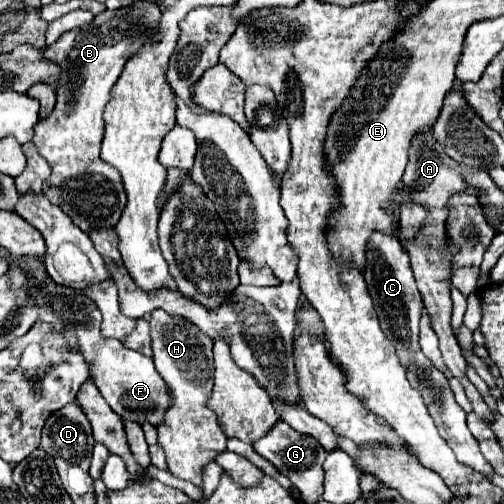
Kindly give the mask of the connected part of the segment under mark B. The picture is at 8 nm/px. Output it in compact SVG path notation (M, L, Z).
M135 2L135 6L125 6L125 8L119 8L113 12L105 10L105 12L97 14L93 22L81 26L79 30L63 34L53 46L45 48L45 58L49 58L61 66L61 82L57 88L55 110L51 112L51 116L37 122L35 136L33 136L33 144L37 146L39 154L51 164L51 170L53 170L53 174L49 176L49 180L43 186L43 194L53 204L61 206L61 210L65 210L65 214L69 214L73 224L79 226L87 234L89 234L89 222L93 224L93 228L99 228L99 230L115 228L115 224L119 222L121 212L127 204L121 176L117 174L117 170L113 170L109 164L105 164L99 158L99 148L101 148L101 140L105 134L103 112L105 112L105 106L109 104L111 88L115 86L117 78L121 76L127 60L131 56L135 56L145 46L145 42L147 44L153 42L153 38L159 34L159 22L161 22L161 10L155 2Z

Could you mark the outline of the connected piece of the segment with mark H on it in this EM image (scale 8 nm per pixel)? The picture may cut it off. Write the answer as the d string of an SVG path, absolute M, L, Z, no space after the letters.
M149 320L149 324L155 368L165 380L171 396L165 420L157 426L157 444L165 450L173 476L201 486L203 466L213 462L227 444L227 436L221 430L217 416L207 408L207 398L213 390L213 340L189 320Z

